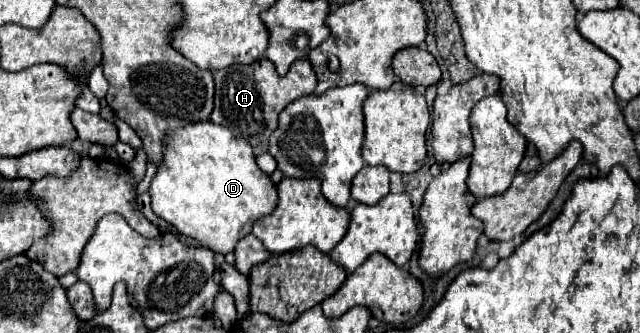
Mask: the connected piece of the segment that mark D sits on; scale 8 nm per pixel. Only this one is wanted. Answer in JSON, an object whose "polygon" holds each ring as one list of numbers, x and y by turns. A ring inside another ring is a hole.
{"polygon":[[211,120,197,122,193,126,187,124,185,128,175,128,165,134,163,160,157,166,157,172,151,180,149,194,151,194,151,208,157,216,173,224,185,236,191,236,203,244,207,242,211,250,221,254,233,252,235,244,251,232,249,220,253,226,255,220,267,216,277,206,275,184,269,180,265,172,259,170,249,142,235,138,227,128,221,128]]}

